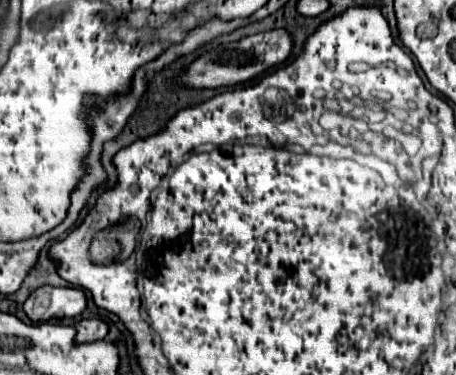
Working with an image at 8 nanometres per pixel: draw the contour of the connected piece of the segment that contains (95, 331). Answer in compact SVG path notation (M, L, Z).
M82 319L82 321L74 323L74 329L76 329L74 343L92 343L92 341L100 341L108 335L108 327L100 319Z

